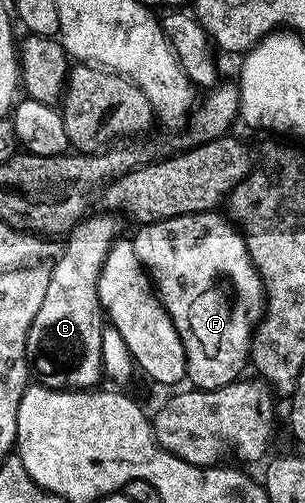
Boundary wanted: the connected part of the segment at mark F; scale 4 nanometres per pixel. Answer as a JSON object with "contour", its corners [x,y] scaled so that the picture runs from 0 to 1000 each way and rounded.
{"contour":[[[698,417],[564,431],[456,449],[452,461],[433,467],[446,511],[479,533],[492,561],[518,592],[531,596],[531,610],[557,624],[577,662],[603,666],[597,686],[616,686],[610,710],[630,710],[610,714],[610,734],[656,742],[626,750],[620,759],[652,777],[721,773],[790,748],[780,744],[813,730],[833,652],[859,640],[872,608],[859,553],[820,517],[790,457],[738,425],[715,425],[711,417]]]}

